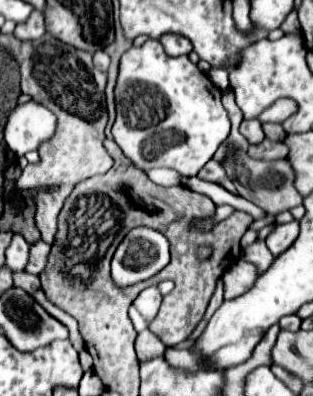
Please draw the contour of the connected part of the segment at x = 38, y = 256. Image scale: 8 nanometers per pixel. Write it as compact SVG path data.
M36 241L34 245L30 245L30 263L26 265L26 271L38 275L46 267L48 253L50 253L50 245L46 245L44 241Z

